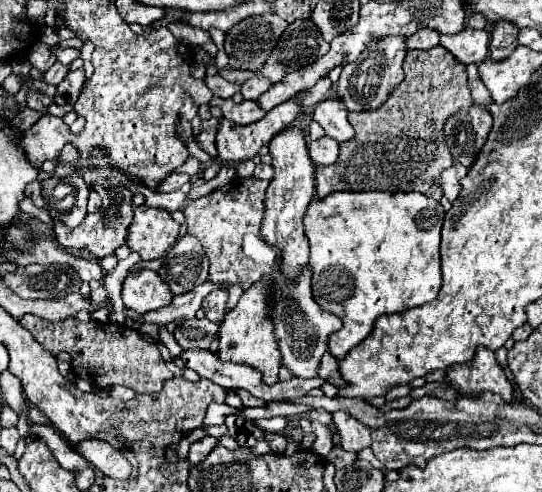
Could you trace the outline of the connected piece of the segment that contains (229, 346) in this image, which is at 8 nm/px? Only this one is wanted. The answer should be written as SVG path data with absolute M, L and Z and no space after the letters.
M269 275L253 283L239 299L239 303L227 313L223 325L219 327L219 357L223 361L243 363L255 367L263 373L263 381L273 385L279 381L281 351L275 341L275 323L271 319L271 295L275 289L275 279Z

